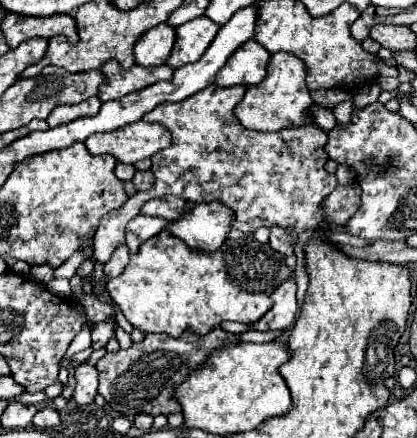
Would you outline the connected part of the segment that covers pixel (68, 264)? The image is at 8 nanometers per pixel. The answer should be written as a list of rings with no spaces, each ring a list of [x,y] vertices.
[[[77,251],[75,255],[72,255],[61,267],[55,269],[55,277],[65,277],[65,279],[71,279],[76,274],[81,261],[85,259],[85,255],[81,251]]]

